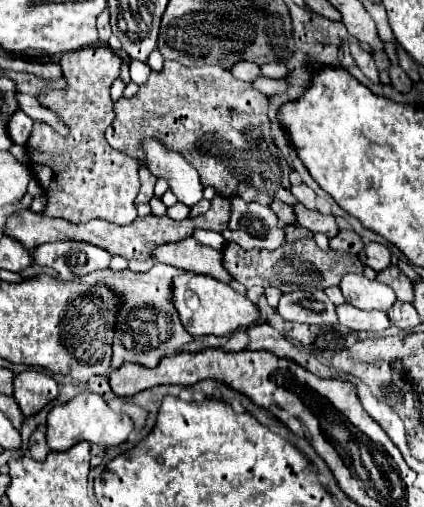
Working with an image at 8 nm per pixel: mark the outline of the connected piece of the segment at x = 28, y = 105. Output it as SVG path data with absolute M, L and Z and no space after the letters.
M19 93L19 105L21 105L21 109L23 109L33 121L43 121L43 123L47 123L49 127L53 127L59 135L67 137L67 131L69 131L69 129L65 127L65 123L63 123L49 107L43 107L35 97Z

